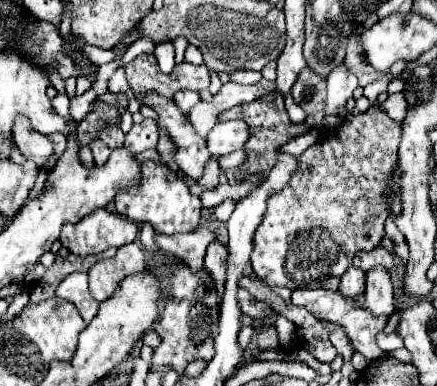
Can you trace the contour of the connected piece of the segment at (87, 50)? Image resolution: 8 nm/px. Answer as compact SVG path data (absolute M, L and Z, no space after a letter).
M86 45L84 47L84 56L97 66L111 62L115 59L114 50L104 50L96 46Z

